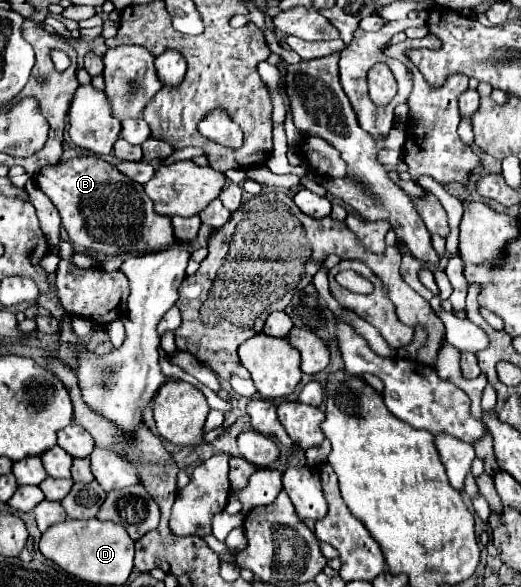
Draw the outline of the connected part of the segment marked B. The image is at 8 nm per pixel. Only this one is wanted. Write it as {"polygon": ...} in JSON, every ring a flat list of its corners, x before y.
{"polygon":[[98,155,74,157,66,163,50,165,36,175,36,183,52,199,62,217,62,225,78,249,90,249,104,255,140,255,166,249,176,241,176,237,172,237,170,217,154,213,152,201,142,185,120,175,114,165]]}

